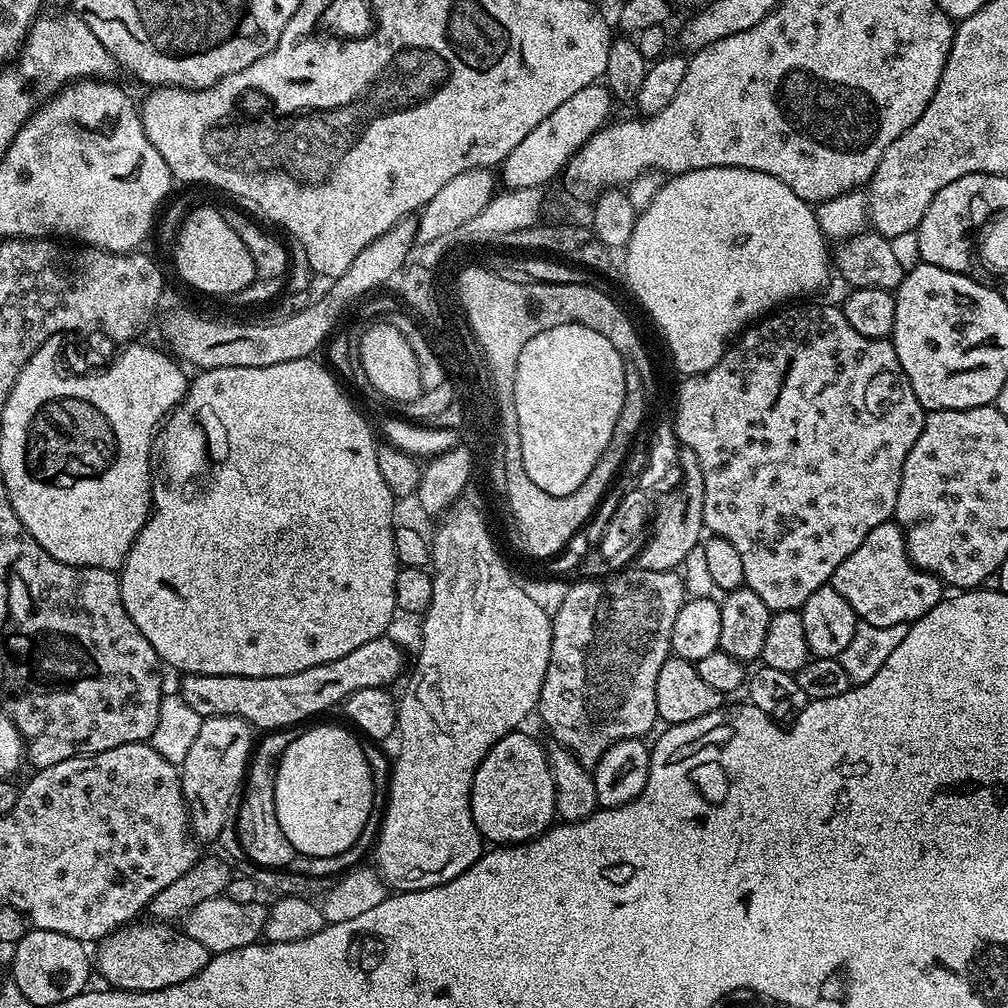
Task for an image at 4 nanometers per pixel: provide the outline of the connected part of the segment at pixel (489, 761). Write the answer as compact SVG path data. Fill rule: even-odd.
M524 730L506 734L494 742L474 774L470 810L481 837L492 846L525 844L547 832L557 814L556 787L546 748Z

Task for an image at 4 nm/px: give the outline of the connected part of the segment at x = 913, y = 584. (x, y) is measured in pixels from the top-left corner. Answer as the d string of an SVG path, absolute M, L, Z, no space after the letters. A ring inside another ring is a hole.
M895 522L874 526L874 530L862 538L862 546L858 546L858 550L843 560L838 570L834 570L830 587L838 590L846 602L850 602L850 610L854 610L857 621L870 626L913 624L922 618L922 614L934 610L946 592L945 585L938 577L912 563L904 532Z

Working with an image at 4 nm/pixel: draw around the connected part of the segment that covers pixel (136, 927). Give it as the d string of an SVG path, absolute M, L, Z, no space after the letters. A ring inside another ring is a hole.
M133 922L125 924L124 927L116 929L103 940L99 941L97 952L94 952L94 968L97 973L101 972L109 980L113 989L122 992L153 992L174 986L178 982L186 982L186 978L194 978L208 965L210 954L206 946L194 942L179 927L168 922L147 922L140 924Z

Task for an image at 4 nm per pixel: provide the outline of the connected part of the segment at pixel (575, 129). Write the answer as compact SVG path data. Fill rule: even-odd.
M597 82L578 90L558 110L552 111L510 154L506 154L503 164L499 165L498 176L505 189L524 187L538 187L543 189L552 179L563 173L564 167L570 162L570 158L582 145L591 138L595 132L600 131L609 123L614 105L614 97L603 83ZM504 179L504 180L503 180ZM505 184L505 186L504 186Z

